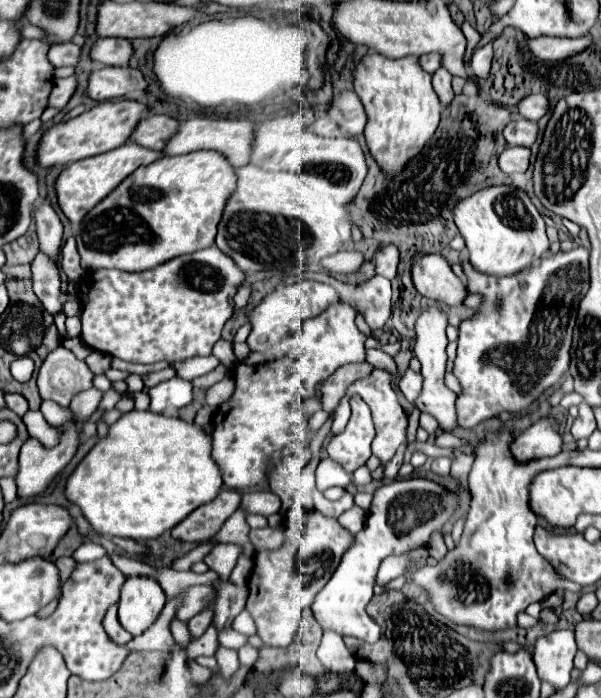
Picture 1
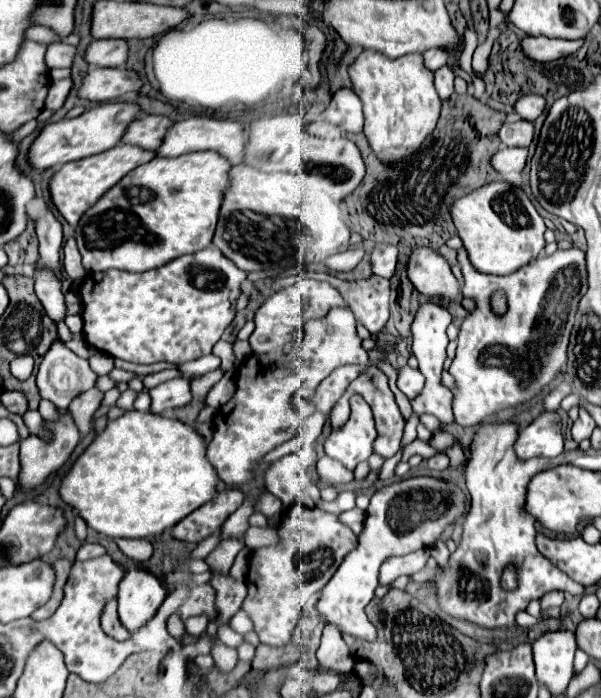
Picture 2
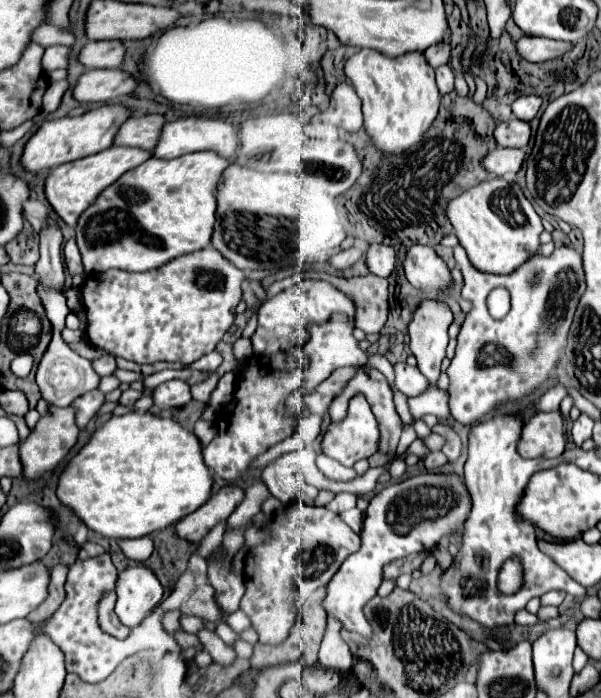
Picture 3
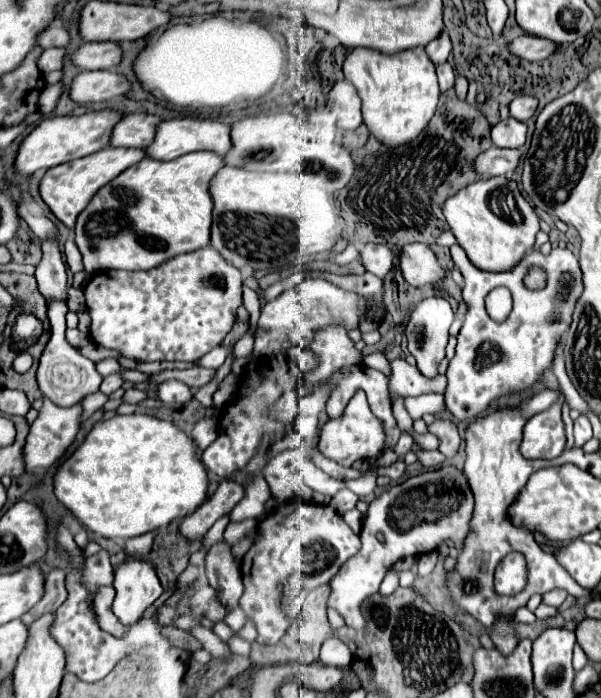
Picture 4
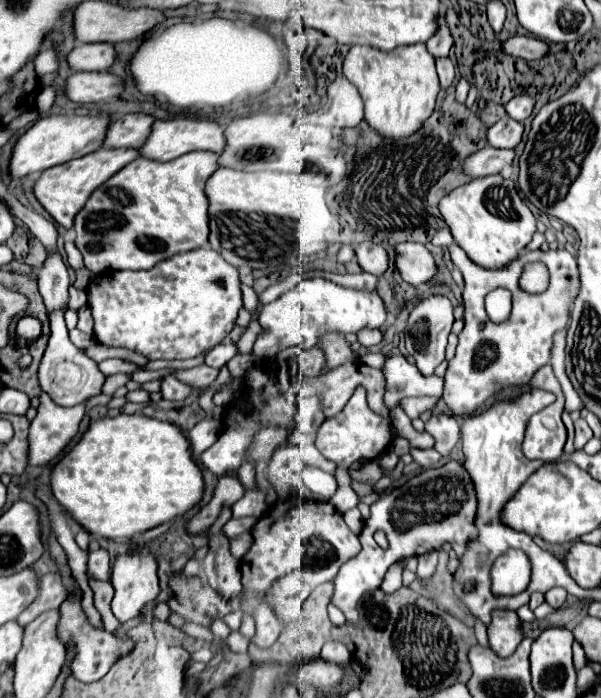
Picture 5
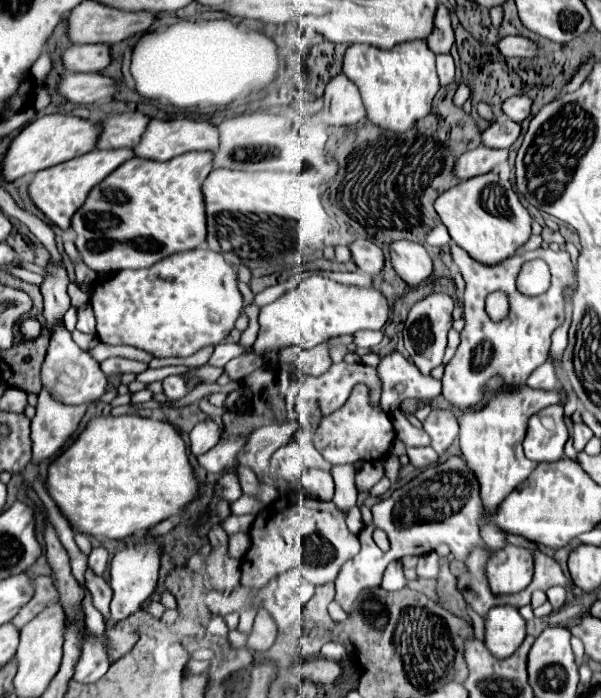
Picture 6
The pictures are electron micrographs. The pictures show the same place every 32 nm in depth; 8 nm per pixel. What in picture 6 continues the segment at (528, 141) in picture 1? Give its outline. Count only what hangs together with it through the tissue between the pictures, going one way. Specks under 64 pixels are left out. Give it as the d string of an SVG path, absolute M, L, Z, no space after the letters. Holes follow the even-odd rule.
M502 118L494 122L490 128L484 130L482 142L488 148L512 148L512 144L518 140L522 132L522 126L510 118Z

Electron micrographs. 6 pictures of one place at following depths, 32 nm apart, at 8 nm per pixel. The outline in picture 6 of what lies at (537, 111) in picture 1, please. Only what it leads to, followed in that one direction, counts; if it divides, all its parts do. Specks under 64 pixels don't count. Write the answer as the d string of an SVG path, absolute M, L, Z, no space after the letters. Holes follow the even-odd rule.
M512 96L502 104L504 114L508 114L508 118L512 118L514 122L522 122L530 116L530 108L532 108L532 98L528 96Z

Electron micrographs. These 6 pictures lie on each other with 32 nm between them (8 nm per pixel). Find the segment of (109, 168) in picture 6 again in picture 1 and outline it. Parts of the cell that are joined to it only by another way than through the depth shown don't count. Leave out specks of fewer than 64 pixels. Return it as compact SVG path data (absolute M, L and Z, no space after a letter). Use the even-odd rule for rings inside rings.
M124 144L116 148L114 152L104 152L94 158L84 158L80 162L72 162L64 168L64 172L56 180L56 192L58 192L58 204L62 212L70 218L72 224L78 224L84 220L84 216L100 202L104 196L108 196L112 190L116 190L124 178L128 178L134 170L140 166L152 164L166 154L162 150L150 150L140 144Z

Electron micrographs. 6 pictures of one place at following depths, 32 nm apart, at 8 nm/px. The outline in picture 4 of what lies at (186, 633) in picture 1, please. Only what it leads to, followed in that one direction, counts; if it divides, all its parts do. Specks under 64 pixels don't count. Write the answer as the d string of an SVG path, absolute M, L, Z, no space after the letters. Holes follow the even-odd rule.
M165 604L161 605L158 610L158 621L166 628L174 628L174 620L178 616L178 610L168 607Z

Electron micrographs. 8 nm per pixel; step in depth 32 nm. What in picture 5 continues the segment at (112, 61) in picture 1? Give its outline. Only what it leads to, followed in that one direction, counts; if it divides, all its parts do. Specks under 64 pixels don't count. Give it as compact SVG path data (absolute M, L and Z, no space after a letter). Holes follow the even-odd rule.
M78 42L76 48L68 54L68 64L76 72L110 70L116 60L118 60L118 52L114 44L108 44L108 42L100 42L100 44Z

